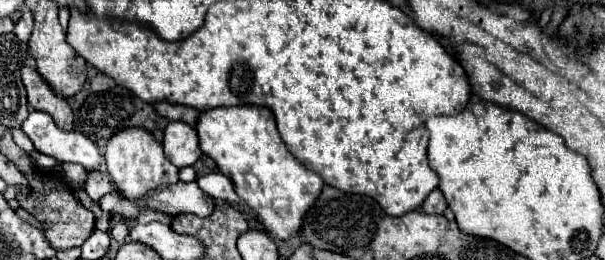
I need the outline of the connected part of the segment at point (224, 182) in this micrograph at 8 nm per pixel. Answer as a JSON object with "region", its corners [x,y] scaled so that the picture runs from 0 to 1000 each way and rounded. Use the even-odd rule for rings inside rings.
{"region":[[[359,662],[359,669],[342,669],[342,677],[326,685],[326,708],[329,708],[329,723],[332,723],[339,746],[345,746],[349,762],[355,762],[355,769],[372,769],[372,777],[388,777],[388,785],[395,785],[403,812],[412,819],[418,842],[426,850],[425,831],[412,792],[388,746],[385,708],[382,708],[382,692],[379,692],[375,677],[369,677],[369,669],[362,669],[362,662]]]}

